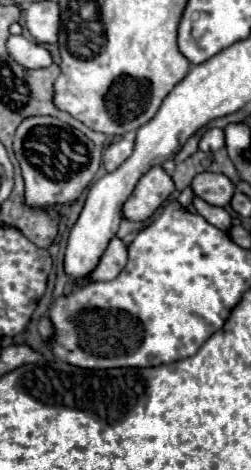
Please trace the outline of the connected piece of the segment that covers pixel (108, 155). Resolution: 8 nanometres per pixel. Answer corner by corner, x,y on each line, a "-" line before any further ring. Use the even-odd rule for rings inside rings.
123,136
113,144
109,144
107,150
103,152
103,166
107,168
107,172
117,170
131,156
133,146
135,146
135,140
131,136

